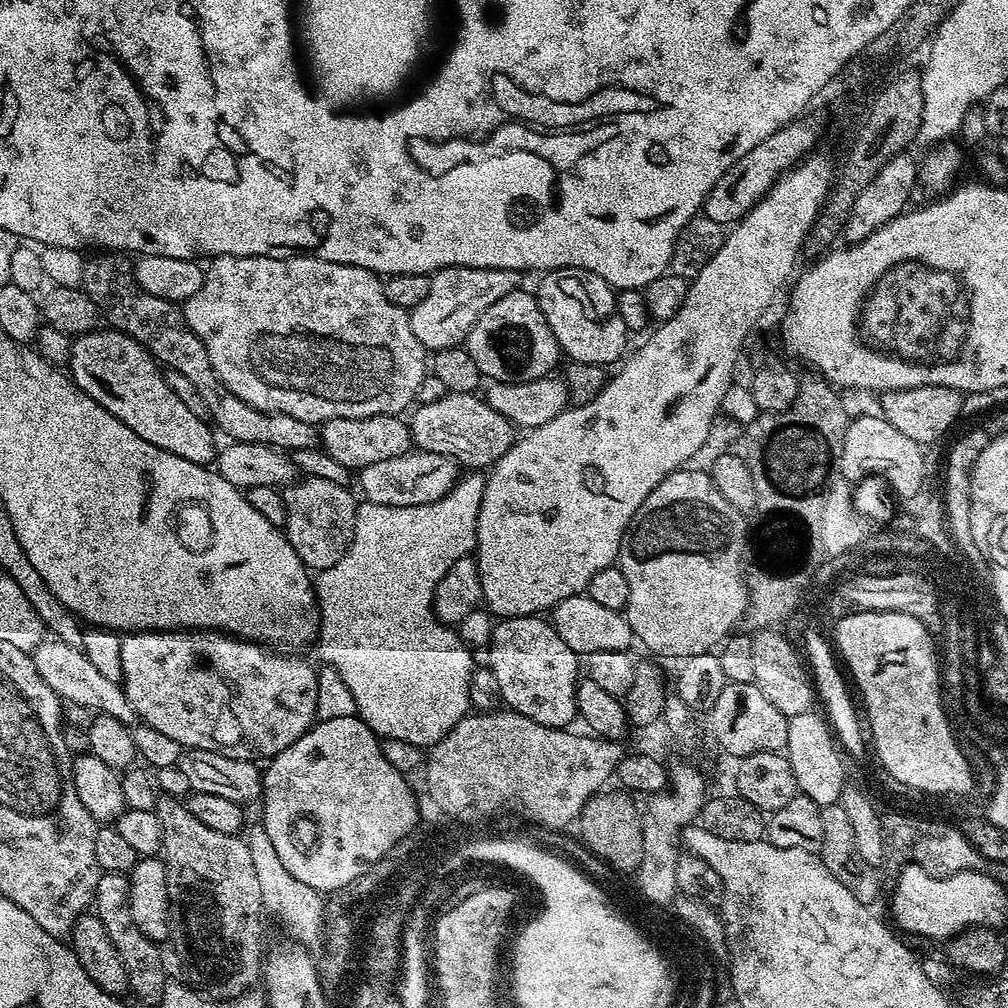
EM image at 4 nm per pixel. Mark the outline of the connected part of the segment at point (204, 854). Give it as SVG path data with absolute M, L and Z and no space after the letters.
M177 797L168 800L168 804L156 804L156 813L162 822L164 831L164 846L162 859L166 866L166 886L168 887L168 906L170 909L170 940L176 943L176 952L184 963L183 975L187 983L214 1000L234 1000L237 996L243 996L245 992L255 989L262 976L262 954L260 958L260 915L265 915L266 909L262 902L262 890L258 882L258 874L254 874L254 858L250 858L250 850L247 843L240 836L230 834L218 834L218 830L210 830L203 822L198 822L194 814L190 814L187 803L181 802Z

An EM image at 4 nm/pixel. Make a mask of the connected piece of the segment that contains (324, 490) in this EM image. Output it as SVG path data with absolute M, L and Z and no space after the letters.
M313 476L297 479L283 489L284 505L288 514L287 538L290 546L294 546L294 550L310 570L323 570L334 566L342 558L342 554L346 554L346 550L354 538L354 522L358 503L354 492L354 497L352 497L352 492L351 487L343 488L338 486L338 482L326 482L326 478L314 478Z

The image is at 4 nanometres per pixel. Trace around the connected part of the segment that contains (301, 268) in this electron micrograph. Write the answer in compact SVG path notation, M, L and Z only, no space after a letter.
M213 256L204 273L202 290L194 294L194 298L183 301L182 311L190 330L198 334L202 346L206 346L206 354L210 358L216 377L242 402L254 406L263 412L281 412L290 414L290 418L302 418L302 422L320 426L326 420L334 418L366 418L367 416L400 416L403 408L411 409L418 386L429 371L430 364L426 359L426 349L422 342L410 330L410 315L405 309L399 308L386 298L385 281L376 273L359 268L346 266L338 262L326 262L317 256Z

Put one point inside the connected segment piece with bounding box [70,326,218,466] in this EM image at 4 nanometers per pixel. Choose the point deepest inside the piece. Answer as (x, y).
(116, 370)

